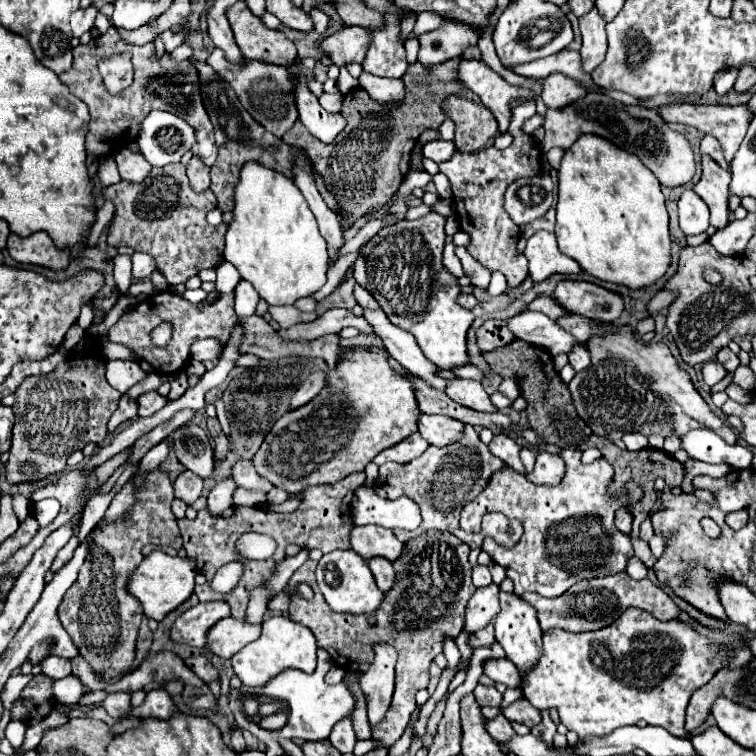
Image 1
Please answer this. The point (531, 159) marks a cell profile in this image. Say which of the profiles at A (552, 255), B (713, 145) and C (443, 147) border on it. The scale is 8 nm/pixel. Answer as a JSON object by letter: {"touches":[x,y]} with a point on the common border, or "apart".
{"A":{"touches":[527,263]},"B":"apart","C":{"touches":[446,159]}}

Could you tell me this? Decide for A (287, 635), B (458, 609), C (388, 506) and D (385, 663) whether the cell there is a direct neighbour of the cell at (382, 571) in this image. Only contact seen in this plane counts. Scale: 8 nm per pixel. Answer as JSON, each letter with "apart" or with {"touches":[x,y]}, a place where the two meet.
{"A":"apart","B":{"touches":[395,576]},"C":"apart","D":"apart"}

